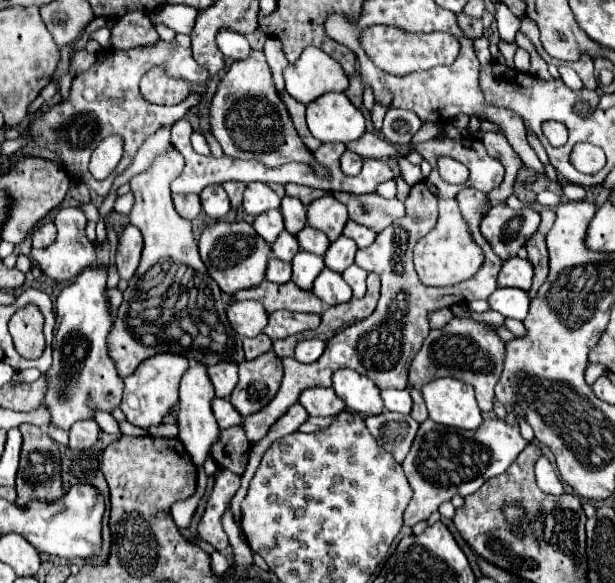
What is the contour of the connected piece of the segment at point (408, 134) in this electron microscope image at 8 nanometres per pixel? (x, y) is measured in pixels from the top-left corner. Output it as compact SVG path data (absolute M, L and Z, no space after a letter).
M391 107L383 119L383 135L389 143L409 143L413 135L419 131L421 119L415 115L415 111L409 109L395 109Z

